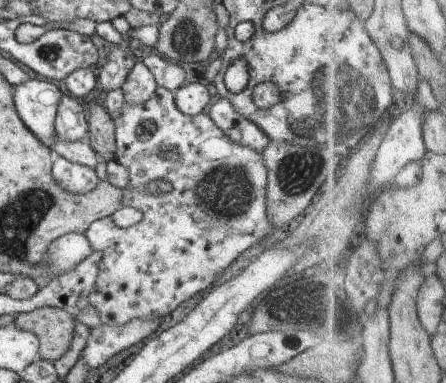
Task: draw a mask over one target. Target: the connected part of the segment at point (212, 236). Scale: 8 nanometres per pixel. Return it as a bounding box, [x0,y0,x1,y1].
[84,86,272,326]

